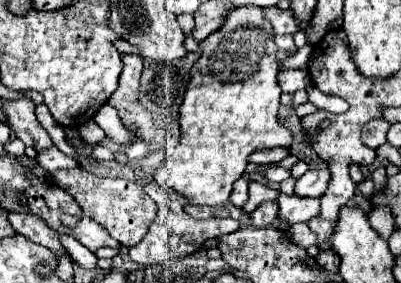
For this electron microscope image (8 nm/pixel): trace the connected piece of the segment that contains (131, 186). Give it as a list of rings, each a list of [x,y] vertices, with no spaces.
[[[82,167],[70,171],[56,171],[52,173],[52,179],[56,187],[68,191],[68,195],[74,197],[86,217],[100,223],[110,233],[110,237],[114,237],[122,247],[130,249],[132,245],[142,241],[156,217],[156,203],[148,197],[148,193],[144,193],[144,181],[96,177],[94,173],[84,171]]]

